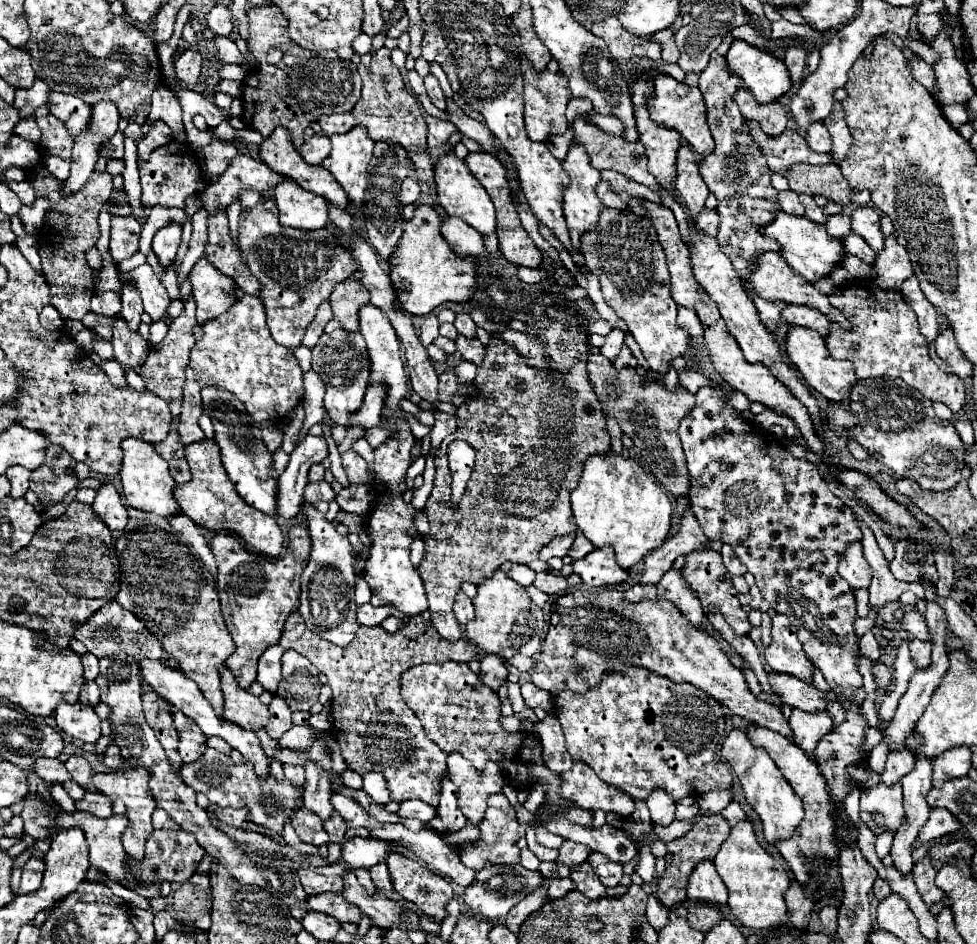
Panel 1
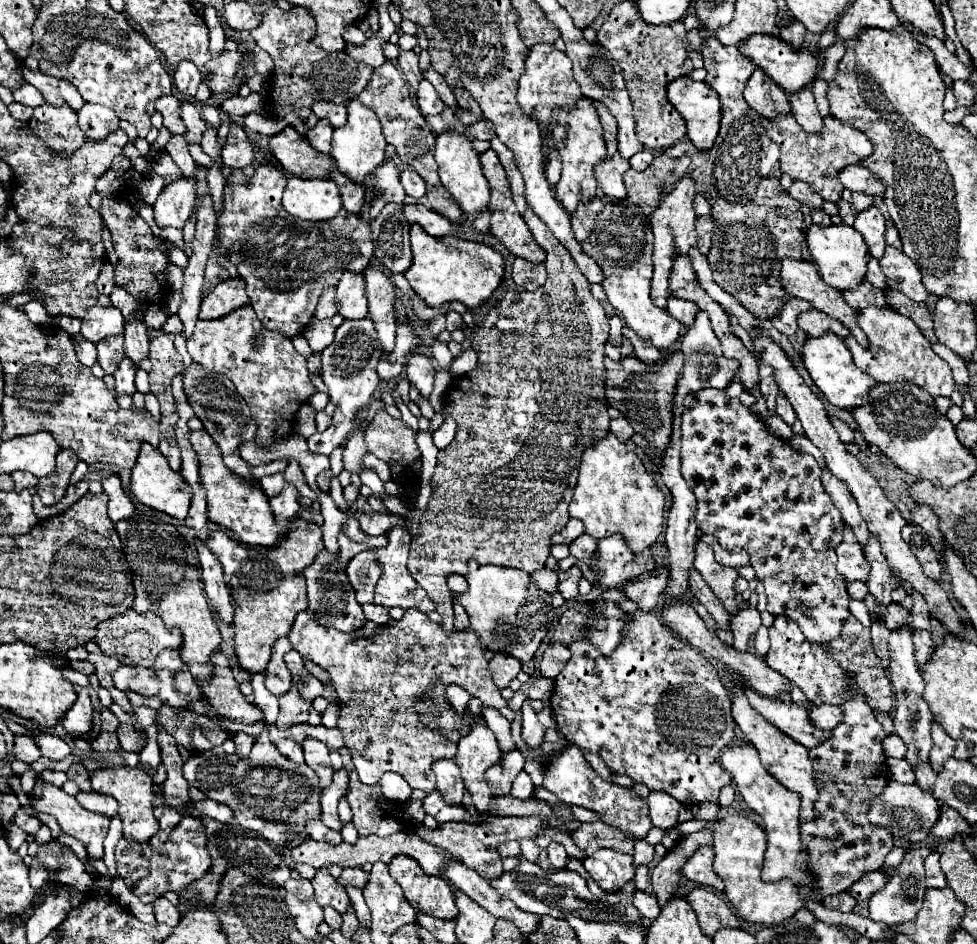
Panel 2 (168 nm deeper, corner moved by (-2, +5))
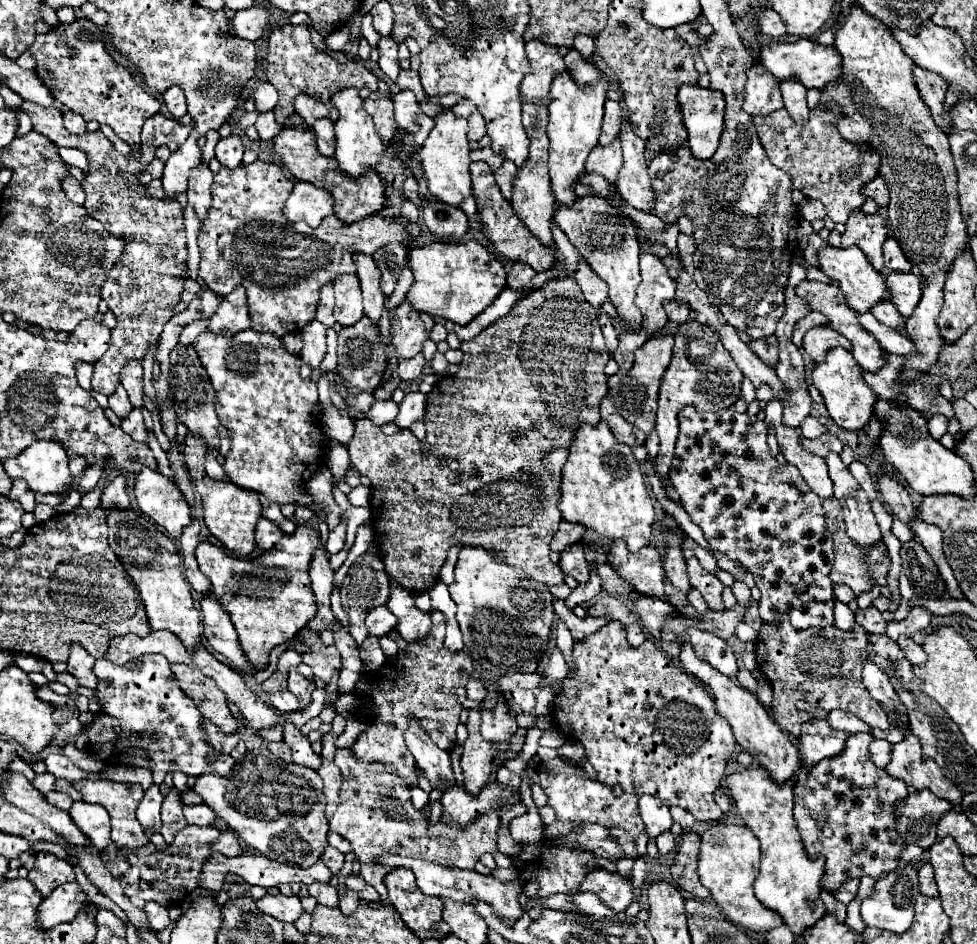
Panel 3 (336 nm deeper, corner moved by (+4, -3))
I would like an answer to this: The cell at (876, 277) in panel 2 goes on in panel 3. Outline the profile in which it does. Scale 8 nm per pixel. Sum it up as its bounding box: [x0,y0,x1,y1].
[871,300,905,330]

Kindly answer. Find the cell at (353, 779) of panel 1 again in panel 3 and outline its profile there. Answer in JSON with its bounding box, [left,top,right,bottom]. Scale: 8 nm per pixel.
[329,748,501,894]

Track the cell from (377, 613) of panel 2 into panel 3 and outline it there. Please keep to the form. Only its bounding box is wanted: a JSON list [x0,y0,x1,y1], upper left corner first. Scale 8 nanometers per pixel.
[365,606,397,636]

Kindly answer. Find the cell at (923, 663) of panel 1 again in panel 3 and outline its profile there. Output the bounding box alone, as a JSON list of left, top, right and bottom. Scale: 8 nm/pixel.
[897,636,927,666]

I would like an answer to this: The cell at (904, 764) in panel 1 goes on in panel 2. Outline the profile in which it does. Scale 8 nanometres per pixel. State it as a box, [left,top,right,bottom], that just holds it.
[883,736,907,758]

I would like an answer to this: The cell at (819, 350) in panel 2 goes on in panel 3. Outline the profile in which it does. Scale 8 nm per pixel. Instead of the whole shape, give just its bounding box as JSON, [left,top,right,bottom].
[811,348,877,430]

